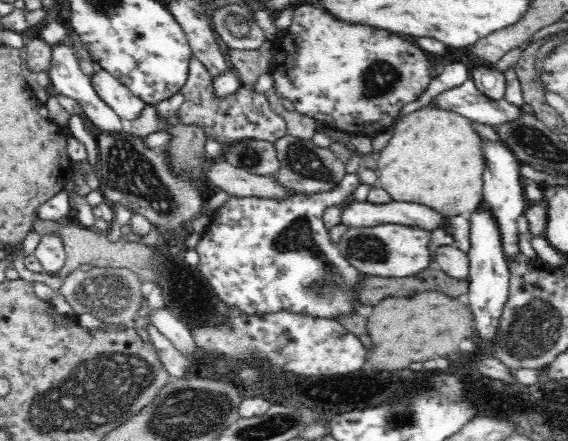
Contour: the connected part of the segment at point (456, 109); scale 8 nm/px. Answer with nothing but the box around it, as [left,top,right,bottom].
[425,79,525,126]

